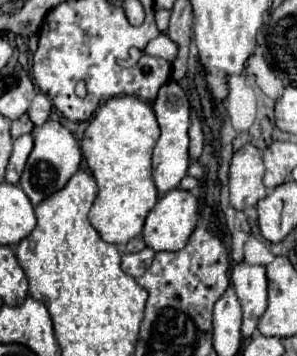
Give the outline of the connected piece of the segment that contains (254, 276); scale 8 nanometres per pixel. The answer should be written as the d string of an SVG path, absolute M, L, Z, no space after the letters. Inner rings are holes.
M246 261L234 265L232 269L232 285L236 289L238 301L242 305L242 337L248 339L256 331L258 319L266 311L266 275L264 267L248 265Z

